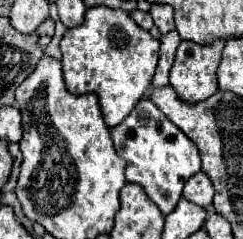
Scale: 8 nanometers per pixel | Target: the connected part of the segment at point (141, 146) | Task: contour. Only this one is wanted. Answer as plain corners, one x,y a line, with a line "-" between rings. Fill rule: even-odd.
149,98
137,102
133,112
119,126
111,128
111,138
117,154
127,162
127,182
143,186
145,194
159,210
169,214
175,208
185,182
201,170
197,146

